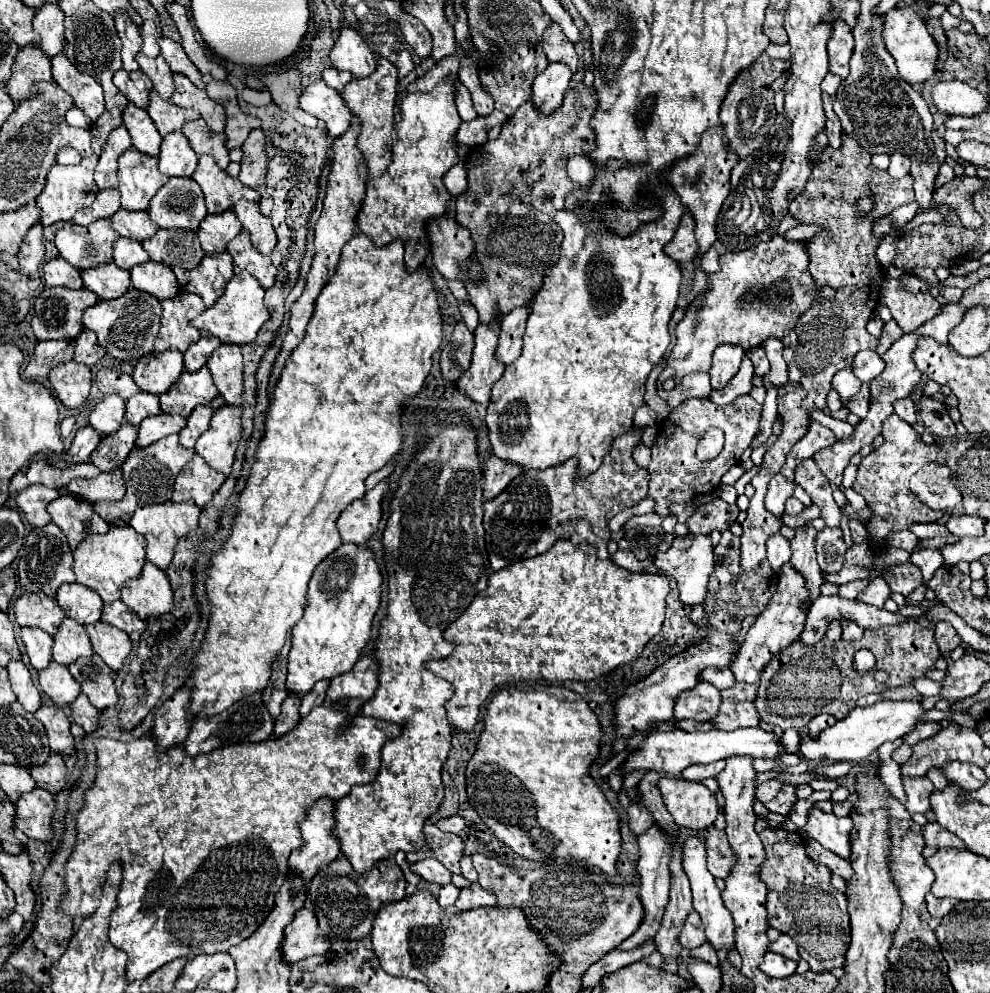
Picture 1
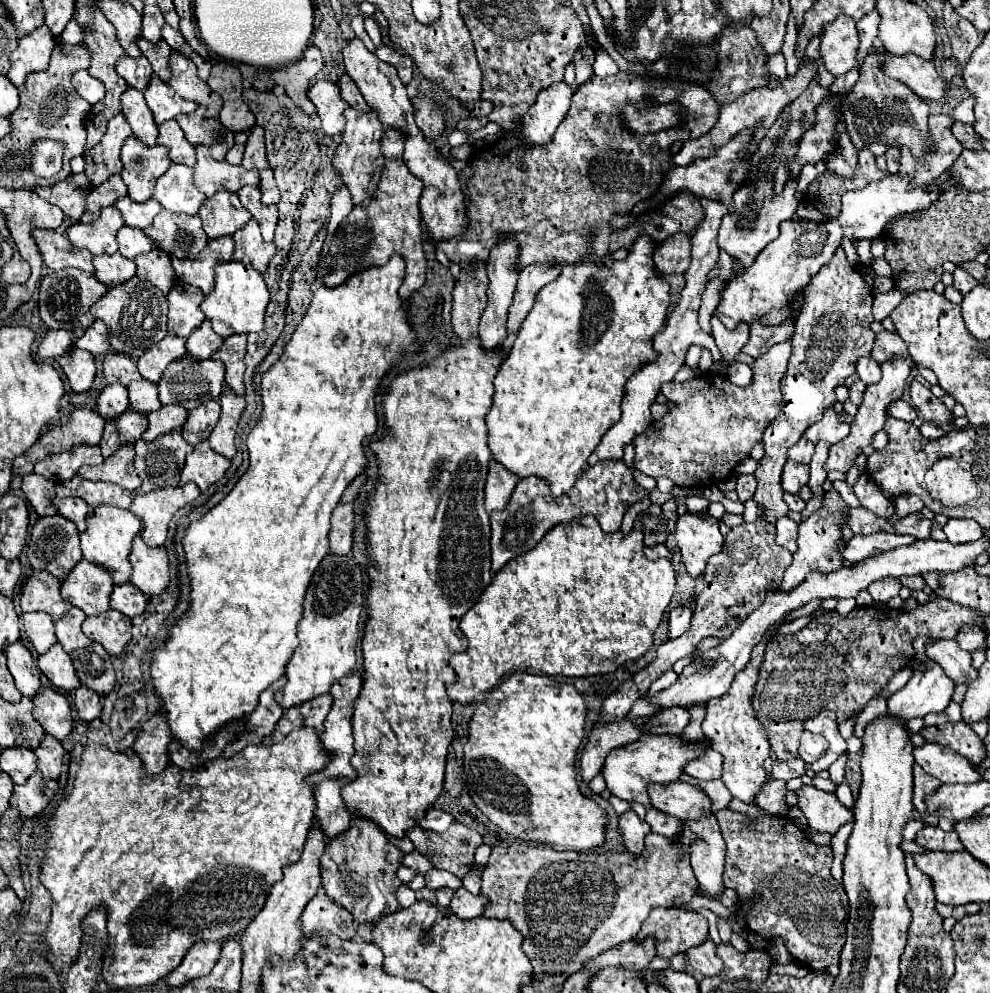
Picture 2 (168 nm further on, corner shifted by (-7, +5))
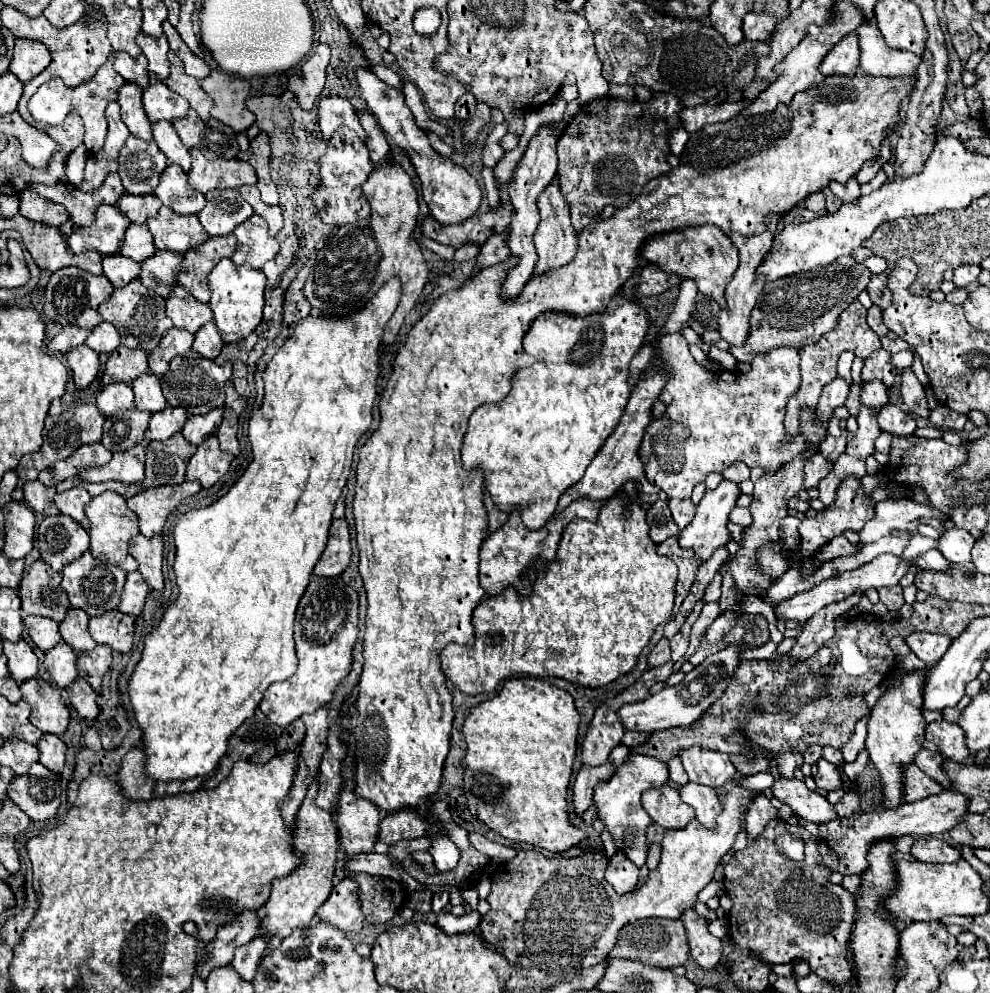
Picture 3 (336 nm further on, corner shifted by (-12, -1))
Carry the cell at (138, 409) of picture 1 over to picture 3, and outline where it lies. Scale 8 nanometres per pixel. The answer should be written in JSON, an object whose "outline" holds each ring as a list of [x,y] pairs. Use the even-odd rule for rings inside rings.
{"outline":[[[151,371],[139,375],[133,383],[131,383],[133,391],[135,391],[135,407],[139,411],[149,411],[149,413],[157,413],[159,409],[167,407],[167,401],[161,393],[161,385],[159,385],[159,377],[155,377]]]}

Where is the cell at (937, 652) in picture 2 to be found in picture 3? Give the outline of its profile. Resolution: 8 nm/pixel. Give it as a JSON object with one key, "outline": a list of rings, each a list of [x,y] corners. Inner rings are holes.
{"outline":[[[911,633],[905,637],[909,649],[927,665],[935,665],[943,653],[949,649],[951,639],[947,635],[933,635],[933,633]]]}

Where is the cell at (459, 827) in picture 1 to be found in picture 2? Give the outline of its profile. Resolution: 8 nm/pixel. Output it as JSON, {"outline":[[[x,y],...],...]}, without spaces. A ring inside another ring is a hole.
{"outline":[[[430,807],[426,811],[426,817],[420,819],[420,827],[424,829],[432,829],[432,831],[444,831],[446,827],[450,827],[454,823],[454,817],[442,809],[436,809],[436,807]]]}

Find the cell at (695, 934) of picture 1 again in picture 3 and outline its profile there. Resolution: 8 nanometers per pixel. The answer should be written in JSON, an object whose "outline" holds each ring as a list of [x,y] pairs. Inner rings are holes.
{"outline":[[[637,919],[627,923],[619,931],[617,945],[609,951],[609,957],[621,957],[621,959],[633,959],[643,961],[661,969],[671,969],[677,965],[683,965],[689,957],[689,945],[687,935],[683,933],[683,923],[677,919]]]}

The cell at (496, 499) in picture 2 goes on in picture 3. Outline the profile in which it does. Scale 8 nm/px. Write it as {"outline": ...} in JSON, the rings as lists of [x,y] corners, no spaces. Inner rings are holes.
{"outline":[[[485,491],[485,509],[487,509],[487,529],[489,533],[493,533],[507,521],[507,515],[495,509],[495,503],[491,501],[491,495],[487,491]]]}

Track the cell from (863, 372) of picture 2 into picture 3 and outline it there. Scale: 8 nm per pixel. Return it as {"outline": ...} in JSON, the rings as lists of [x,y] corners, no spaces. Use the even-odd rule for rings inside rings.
{"outline":[[[869,381],[867,385],[863,385],[861,391],[861,405],[863,407],[885,407],[889,403],[887,399],[887,387],[879,385],[879,381]]]}

